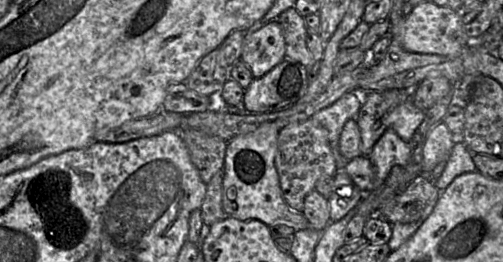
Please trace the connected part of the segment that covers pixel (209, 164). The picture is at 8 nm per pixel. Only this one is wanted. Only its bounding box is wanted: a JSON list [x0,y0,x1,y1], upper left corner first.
[172,129,228,184]

